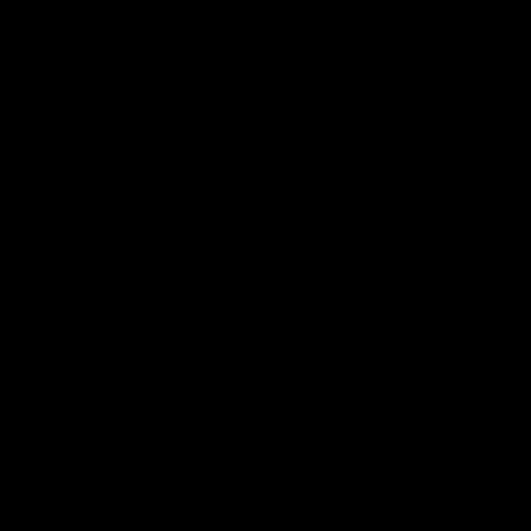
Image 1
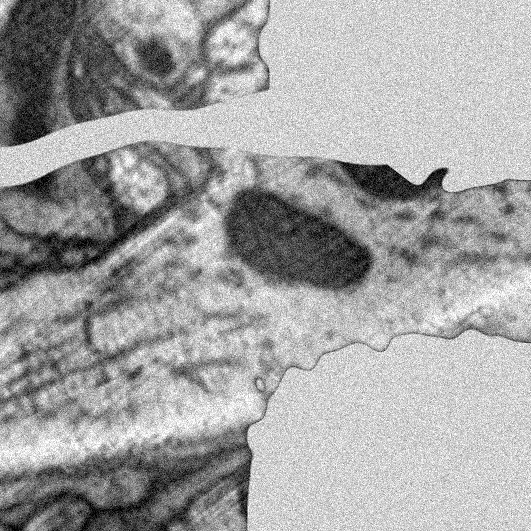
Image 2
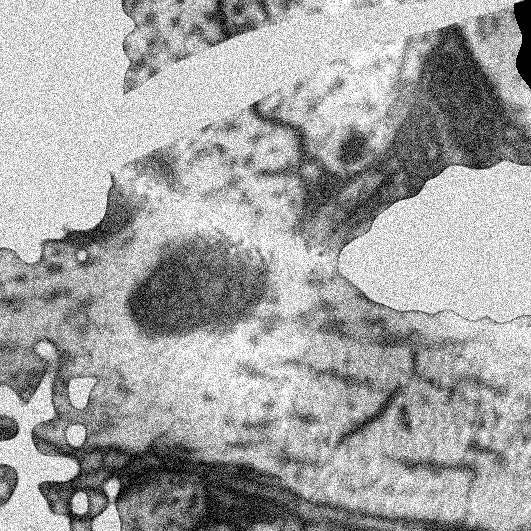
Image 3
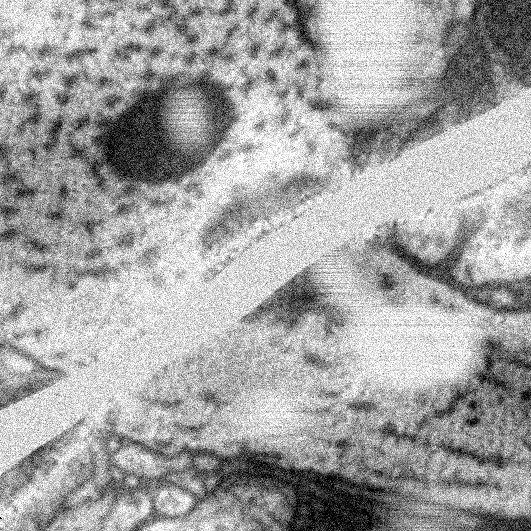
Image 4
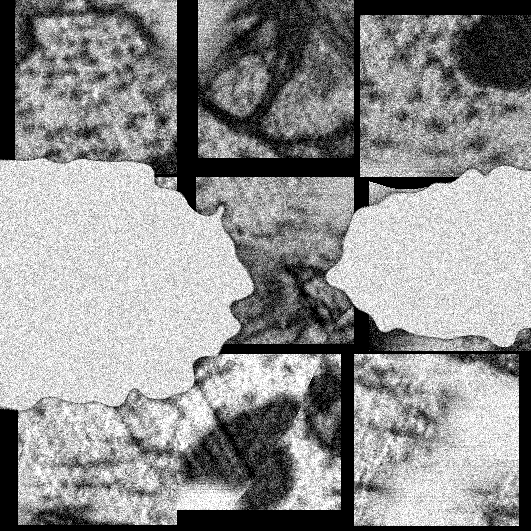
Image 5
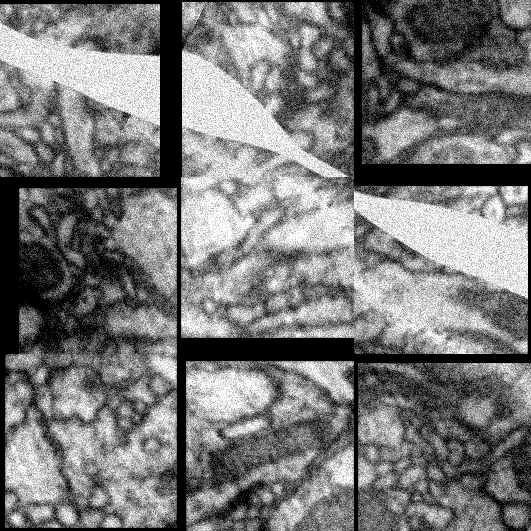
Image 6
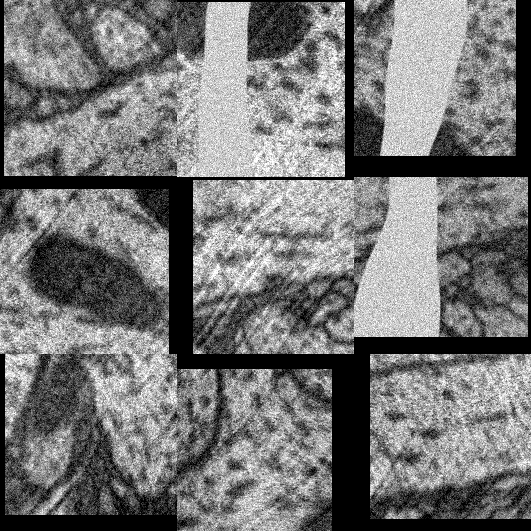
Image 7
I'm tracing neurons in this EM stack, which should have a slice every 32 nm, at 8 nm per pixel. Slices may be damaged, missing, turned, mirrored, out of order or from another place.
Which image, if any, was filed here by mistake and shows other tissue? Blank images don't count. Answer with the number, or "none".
6

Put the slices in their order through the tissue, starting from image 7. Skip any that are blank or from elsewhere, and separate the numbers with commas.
7, 5, 4, 3, 2

